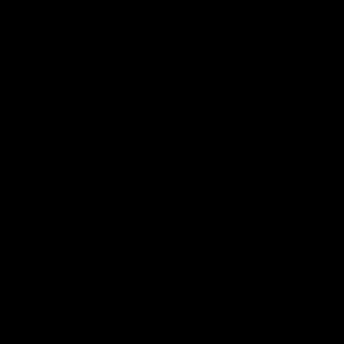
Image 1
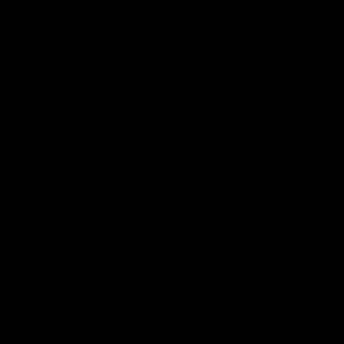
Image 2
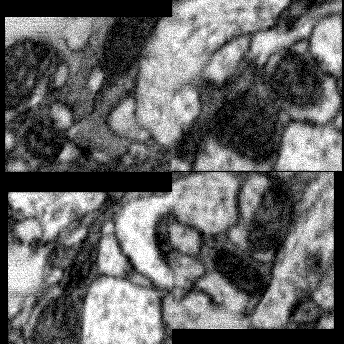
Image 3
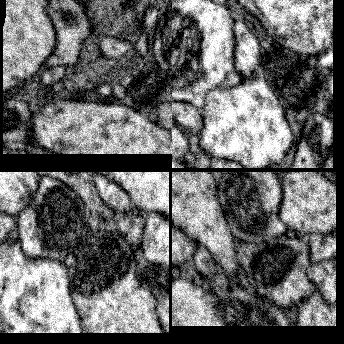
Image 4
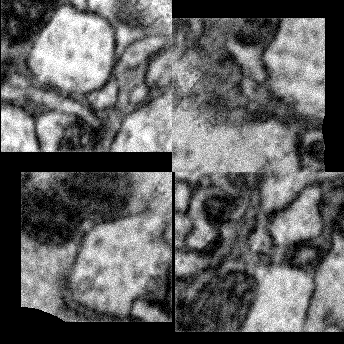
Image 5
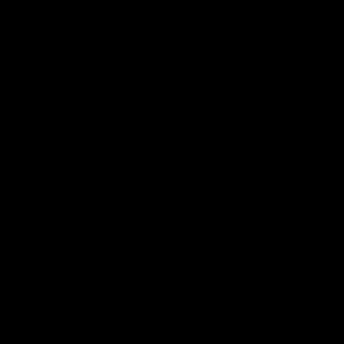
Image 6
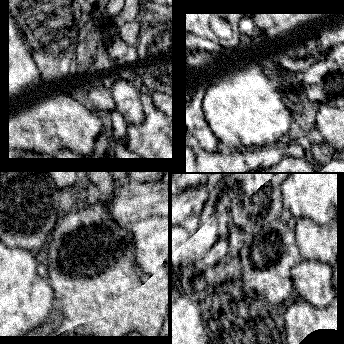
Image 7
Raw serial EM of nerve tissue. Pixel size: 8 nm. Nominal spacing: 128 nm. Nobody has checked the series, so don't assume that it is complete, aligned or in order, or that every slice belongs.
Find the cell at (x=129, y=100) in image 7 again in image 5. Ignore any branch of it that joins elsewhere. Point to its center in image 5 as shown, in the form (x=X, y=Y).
(x=162, y=70)

